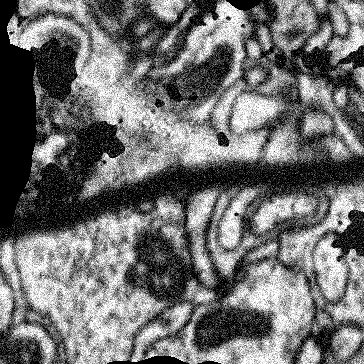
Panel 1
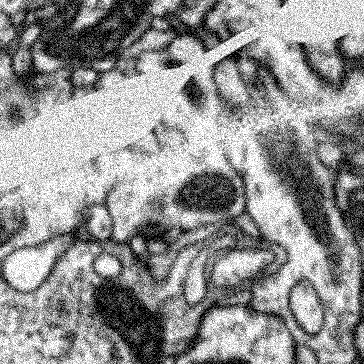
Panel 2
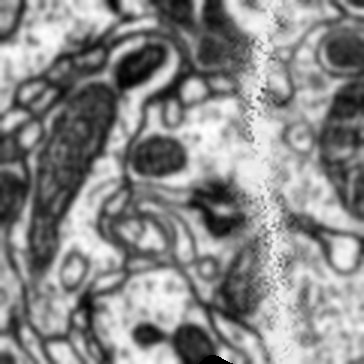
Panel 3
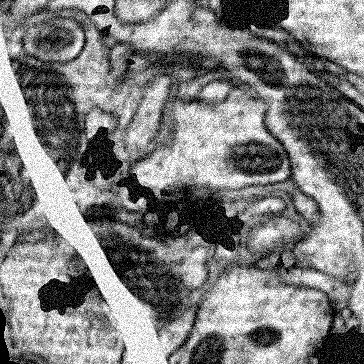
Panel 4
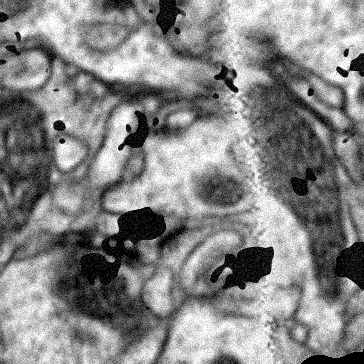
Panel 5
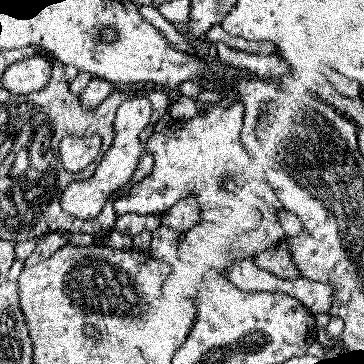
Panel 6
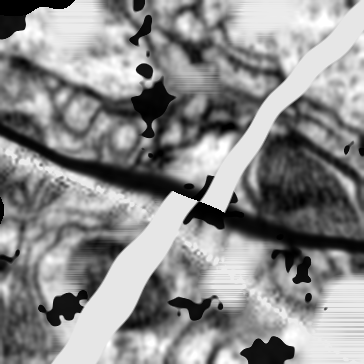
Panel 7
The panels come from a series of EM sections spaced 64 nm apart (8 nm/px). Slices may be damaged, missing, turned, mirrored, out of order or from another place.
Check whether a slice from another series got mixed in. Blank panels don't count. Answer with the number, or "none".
none

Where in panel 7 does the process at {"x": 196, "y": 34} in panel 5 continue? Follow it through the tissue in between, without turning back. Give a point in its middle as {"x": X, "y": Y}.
{"x": 215, "y": 7}

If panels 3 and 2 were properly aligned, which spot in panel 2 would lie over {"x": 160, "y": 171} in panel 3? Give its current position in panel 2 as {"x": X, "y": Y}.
{"x": 210, "y": 206}

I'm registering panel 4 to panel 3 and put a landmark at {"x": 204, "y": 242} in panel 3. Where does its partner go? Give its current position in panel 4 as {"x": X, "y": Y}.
{"x": 202, "y": 247}

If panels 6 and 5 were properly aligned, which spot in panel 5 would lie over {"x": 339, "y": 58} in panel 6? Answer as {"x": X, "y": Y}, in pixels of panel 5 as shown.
{"x": 324, "y": 65}

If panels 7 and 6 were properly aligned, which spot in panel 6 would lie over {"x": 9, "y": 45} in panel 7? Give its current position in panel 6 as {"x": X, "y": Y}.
{"x": 32, "y": 40}

